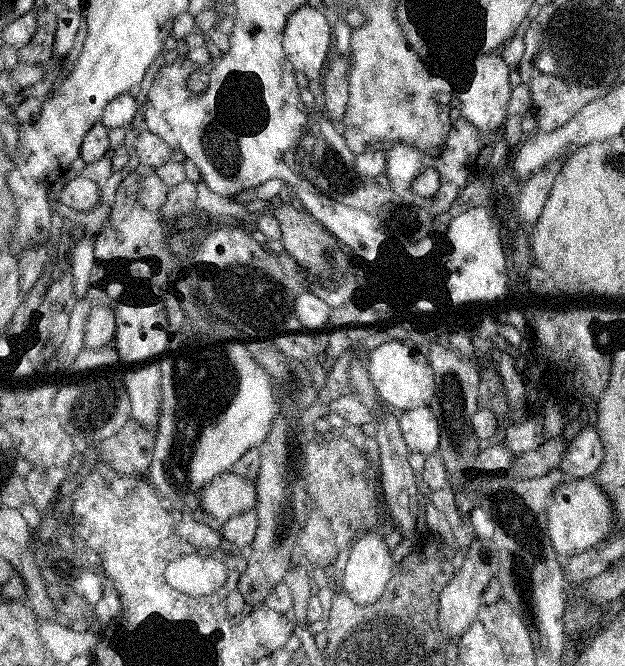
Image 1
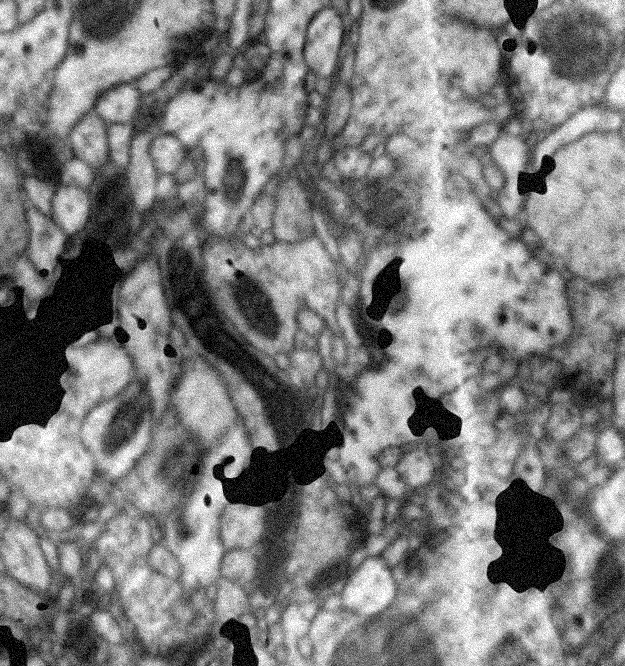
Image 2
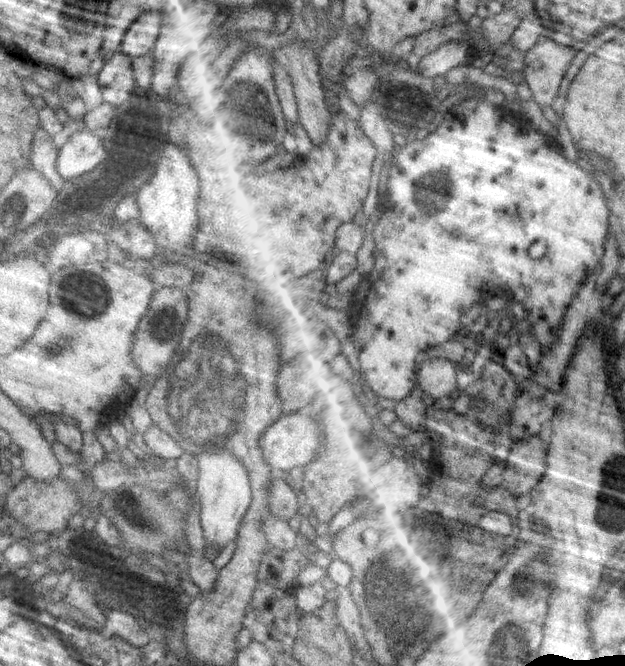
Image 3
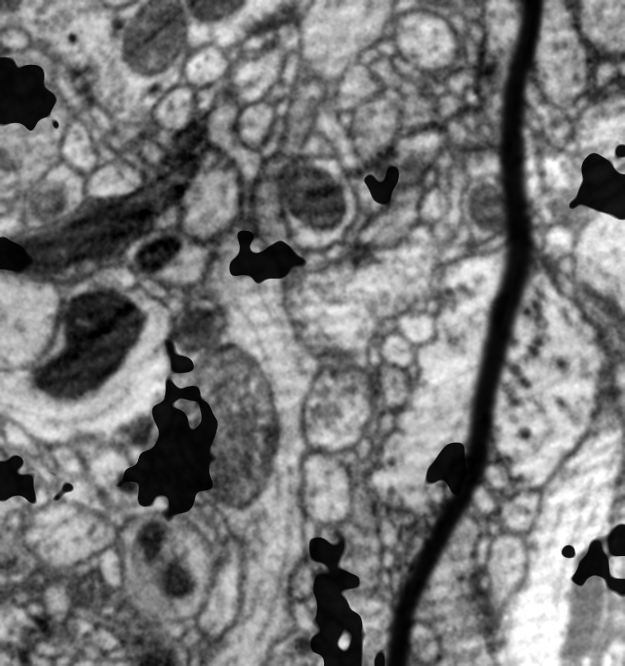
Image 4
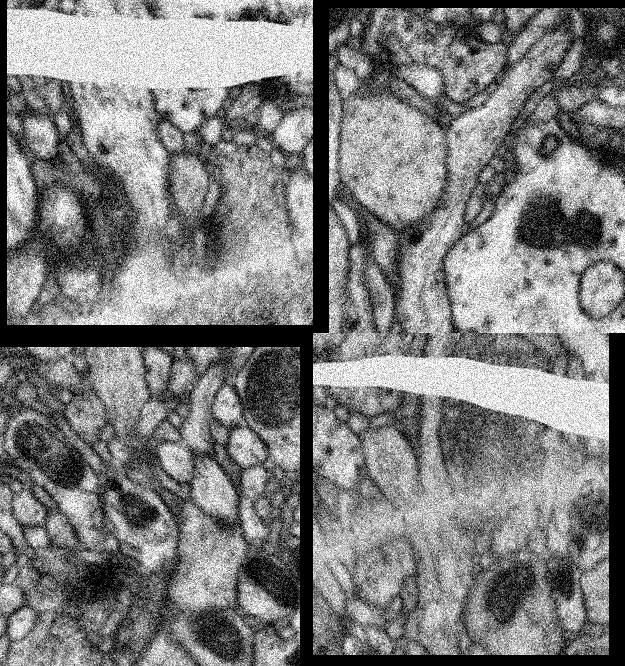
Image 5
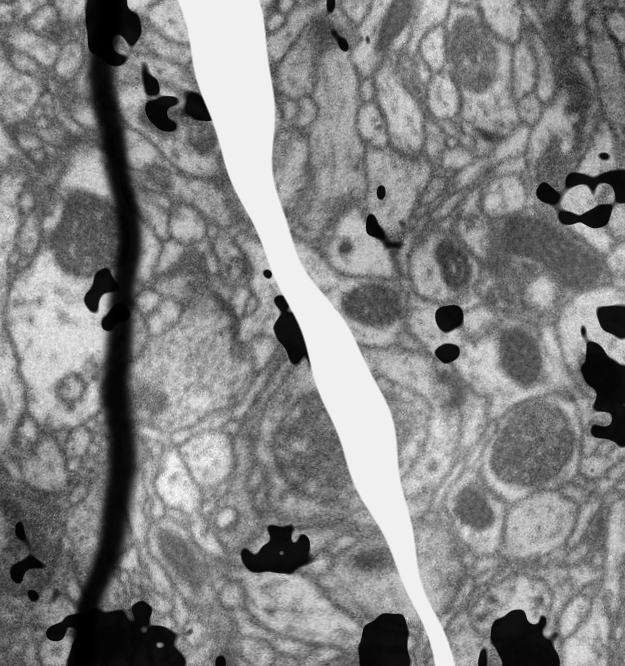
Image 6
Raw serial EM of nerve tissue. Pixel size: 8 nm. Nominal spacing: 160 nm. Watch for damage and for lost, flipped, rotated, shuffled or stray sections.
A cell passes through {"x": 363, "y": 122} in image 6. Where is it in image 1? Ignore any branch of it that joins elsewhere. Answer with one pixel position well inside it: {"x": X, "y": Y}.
{"x": 153, "y": 150}

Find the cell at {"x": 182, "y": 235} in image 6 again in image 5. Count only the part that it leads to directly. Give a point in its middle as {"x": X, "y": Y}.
{"x": 28, "y": 513}

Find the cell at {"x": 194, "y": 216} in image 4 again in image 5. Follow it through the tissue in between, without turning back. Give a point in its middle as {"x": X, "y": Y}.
{"x": 213, "y": 494}

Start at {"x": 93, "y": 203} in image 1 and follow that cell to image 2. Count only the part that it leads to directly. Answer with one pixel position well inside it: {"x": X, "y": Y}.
{"x": 72, "y": 208}

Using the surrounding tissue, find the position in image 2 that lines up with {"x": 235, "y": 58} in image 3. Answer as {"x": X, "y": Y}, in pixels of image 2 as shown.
{"x": 224, "y": 156}

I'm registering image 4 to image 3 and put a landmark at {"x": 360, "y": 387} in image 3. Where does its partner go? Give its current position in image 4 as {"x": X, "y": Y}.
{"x": 394, "y": 487}

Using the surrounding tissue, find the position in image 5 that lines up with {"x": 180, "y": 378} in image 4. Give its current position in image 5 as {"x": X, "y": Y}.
{"x": 555, "y": 347}

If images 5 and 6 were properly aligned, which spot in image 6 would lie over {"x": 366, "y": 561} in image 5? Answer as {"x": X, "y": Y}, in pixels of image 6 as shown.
{"x": 191, "y": 571}

